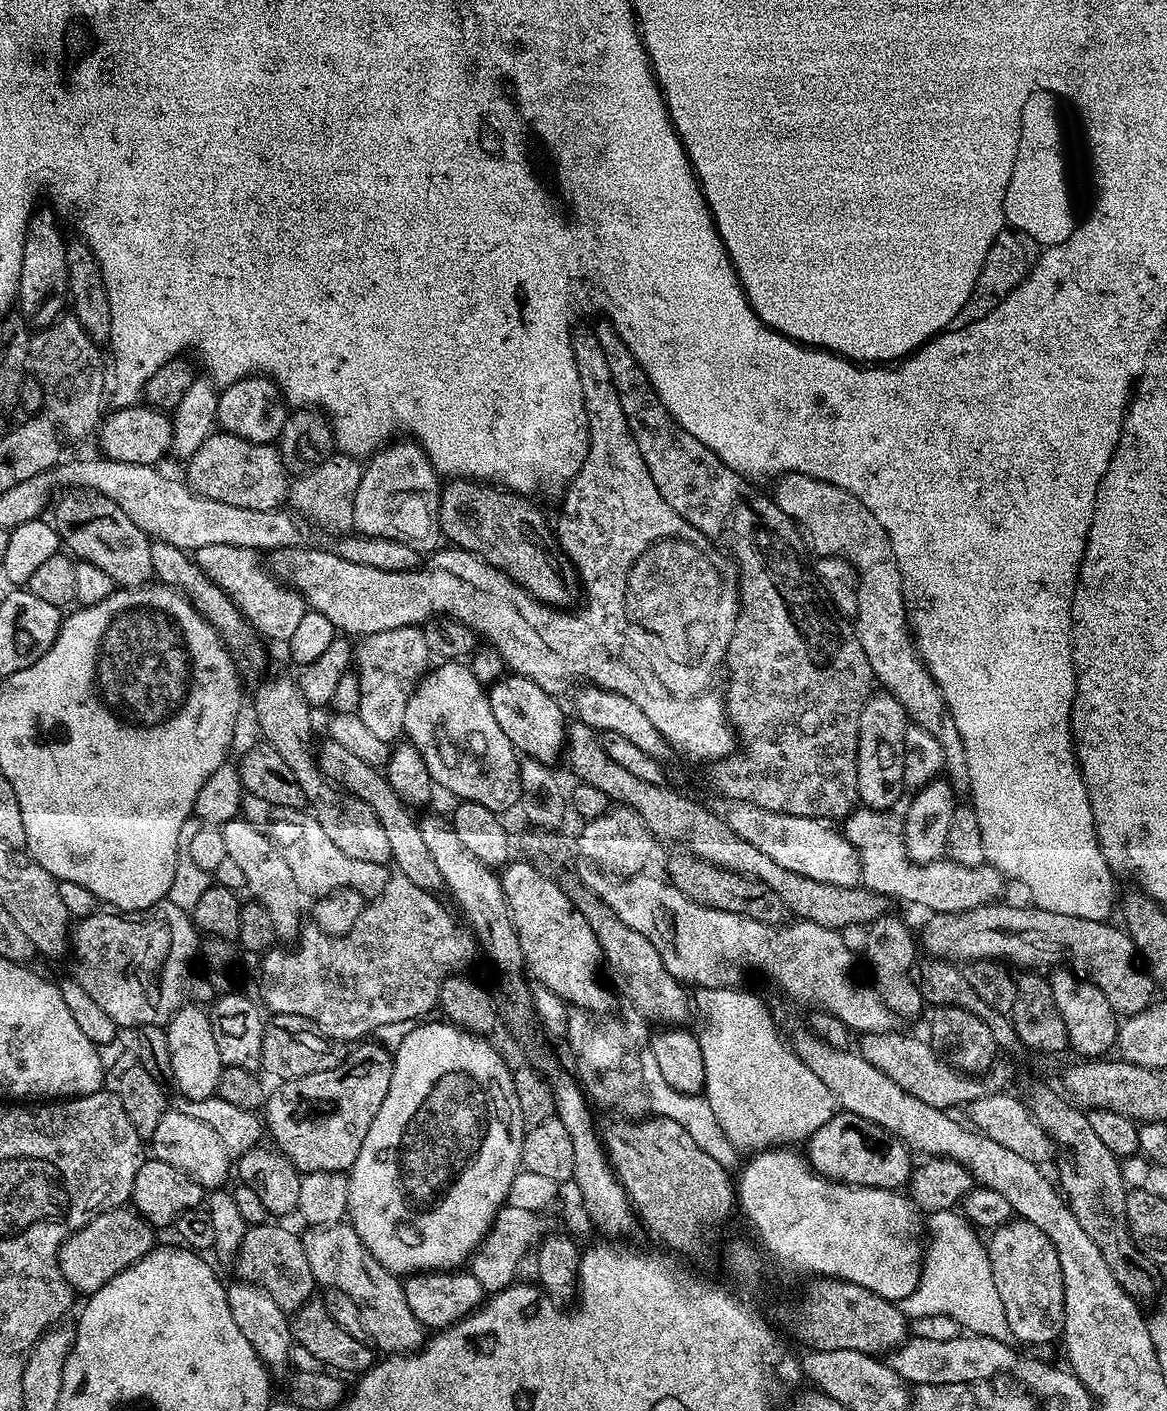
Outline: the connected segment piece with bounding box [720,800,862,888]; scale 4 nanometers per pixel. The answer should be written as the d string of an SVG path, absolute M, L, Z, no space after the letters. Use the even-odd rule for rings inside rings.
M728 800L723 804L720 815L727 825L780 866L820 883L852 888L862 886L862 864L856 848L843 833L824 826L817 817L768 811L749 802Z

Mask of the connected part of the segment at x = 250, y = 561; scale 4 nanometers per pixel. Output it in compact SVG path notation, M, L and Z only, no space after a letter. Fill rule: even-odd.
M207 544L194 552L197 566L235 601L240 615L248 617L261 637L286 642L302 619L306 601L295 588L281 583L266 567L265 561L264 564L260 561L260 556L255 548L230 544Z

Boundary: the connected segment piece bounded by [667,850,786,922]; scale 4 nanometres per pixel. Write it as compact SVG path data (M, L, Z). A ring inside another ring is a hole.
M676 850L668 860L668 872L671 883L675 884L679 892L684 893L689 900L702 902L703 907L711 910L730 910L734 914L749 916L755 920L780 922L785 919L786 909L782 898L753 876L742 876L739 872L731 872L720 868L716 864L706 862L687 850Z

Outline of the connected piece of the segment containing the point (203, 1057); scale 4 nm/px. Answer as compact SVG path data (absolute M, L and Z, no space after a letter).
M186 1004L169 1019L166 1025L170 1054L172 1055L171 1083L176 1083L179 1095L186 1100L201 1100L216 1095L218 1078L225 1068L218 1058L218 1045L214 1043L212 1018L203 1007Z

